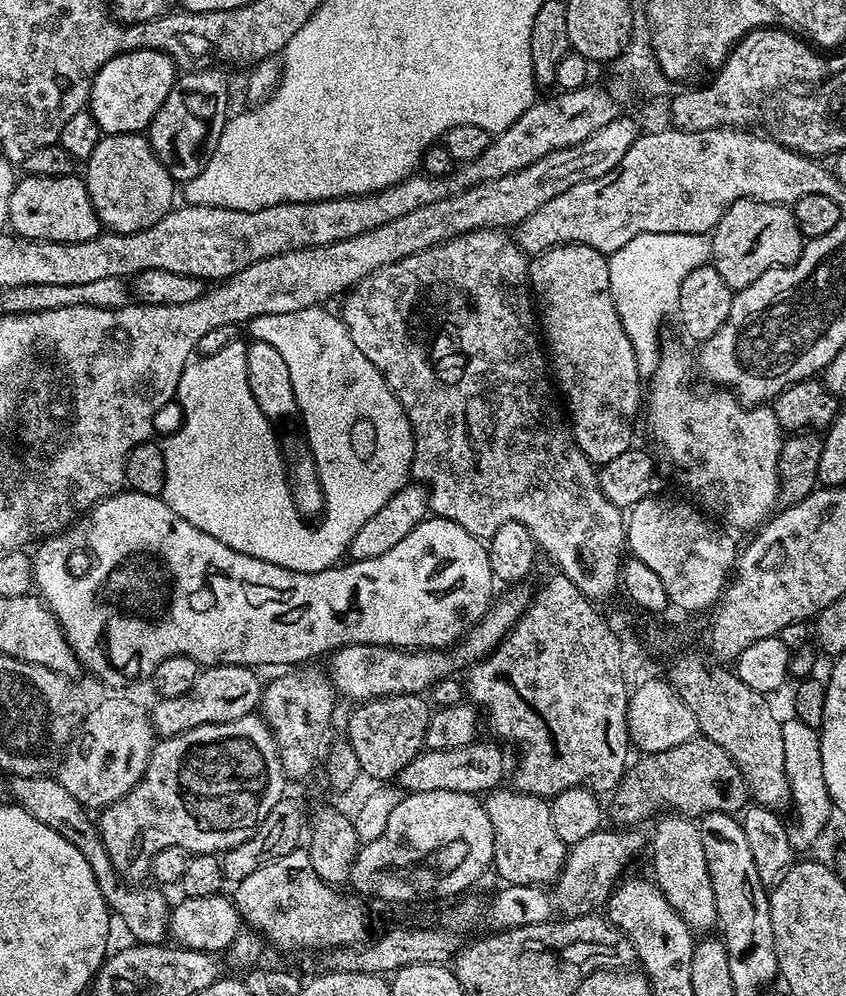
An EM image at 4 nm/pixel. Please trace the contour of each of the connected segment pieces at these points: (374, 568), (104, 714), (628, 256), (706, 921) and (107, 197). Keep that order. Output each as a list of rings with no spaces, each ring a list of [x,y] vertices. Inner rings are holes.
[[[121,490],[114,496],[108,497],[97,504],[91,512],[80,517],[71,528],[64,529],[57,536],[47,537],[34,552],[34,588],[42,597],[45,605],[51,608],[64,635],[68,638],[76,659],[85,669],[89,668],[104,684],[113,684],[113,689],[120,690],[127,680],[135,676],[151,677],[162,662],[175,656],[189,656],[194,658],[201,666],[213,664],[243,664],[257,666],[256,664],[288,664],[284,666],[300,666],[305,662],[312,662],[315,656],[327,657],[338,648],[347,644],[382,644],[390,648],[403,648],[405,650],[423,650],[426,648],[451,649],[461,643],[464,637],[472,631],[472,626],[478,623],[488,613],[493,603],[492,584],[494,577],[490,570],[490,558],[485,541],[481,537],[470,534],[458,526],[458,522],[444,520],[441,516],[433,515],[423,520],[398,546],[386,550],[386,554],[378,554],[378,558],[369,560],[352,560],[341,563],[335,568],[327,568],[321,572],[295,572],[286,570],[277,564],[259,560],[253,556],[242,554],[222,542],[218,538],[210,538],[198,526],[190,526],[186,518],[174,514],[170,506],[165,504],[158,496],[138,494],[131,490]]]
[[[112,694],[84,717],[75,740],[60,761],[58,779],[89,810],[103,810],[118,802],[144,776],[152,757],[154,729],[147,707],[124,694]]]
[[[651,232],[642,234],[614,253],[620,265],[610,267],[610,290],[622,318],[622,326],[634,346],[641,377],[651,378],[658,370],[662,351],[660,327],[668,315],[678,306],[678,294],[682,290],[682,278],[690,270],[709,263],[712,259],[712,237],[703,232]]]
[[[664,814],[656,824],[652,836],[650,832],[650,852],[652,848],[652,872],[654,882],[659,885],[660,892],[674,910],[688,923],[688,927],[696,934],[708,934],[717,927],[718,910],[714,906],[714,886],[710,882],[710,866],[706,866],[706,850],[702,850],[702,834],[700,825],[693,817],[679,814]]]
[[[140,134],[105,135],[86,162],[88,196],[105,229],[114,232],[141,232],[154,226],[172,211],[172,175],[152,153],[147,139]]]

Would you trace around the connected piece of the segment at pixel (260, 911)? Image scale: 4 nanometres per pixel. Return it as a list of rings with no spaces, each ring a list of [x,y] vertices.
[[[306,850],[286,854],[254,870],[254,874],[246,874],[235,888],[234,903],[241,921],[251,931],[259,932],[271,947],[273,944],[284,952],[345,948],[347,944],[361,943],[369,935],[368,916],[360,900],[352,894],[343,896],[339,887],[327,884],[314,870]]]

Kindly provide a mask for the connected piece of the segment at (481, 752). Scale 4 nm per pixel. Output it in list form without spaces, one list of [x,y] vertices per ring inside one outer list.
[[[473,742],[458,746],[454,750],[434,750],[429,748],[417,754],[412,761],[401,768],[398,783],[405,793],[428,790],[464,791],[475,796],[487,794],[503,785],[514,768],[514,756],[507,747],[499,743],[480,744]]]

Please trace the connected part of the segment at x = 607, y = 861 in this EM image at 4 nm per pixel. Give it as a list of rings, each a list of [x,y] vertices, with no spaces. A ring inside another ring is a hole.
[[[601,830],[590,834],[590,838],[582,838],[582,842],[571,845],[567,849],[564,858],[564,868],[560,875],[554,881],[554,904],[557,909],[560,908],[565,917],[586,916],[595,913],[597,910],[603,909],[607,905],[609,896],[612,895],[618,881],[625,875],[624,867],[639,854],[640,851],[645,851],[646,836],[640,830],[620,830],[624,832],[607,832]]]

